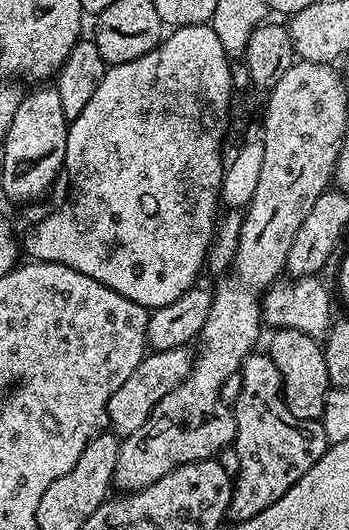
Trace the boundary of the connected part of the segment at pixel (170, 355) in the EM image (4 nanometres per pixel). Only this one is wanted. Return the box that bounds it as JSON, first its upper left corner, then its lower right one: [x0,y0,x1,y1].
[109,347,194,437]

